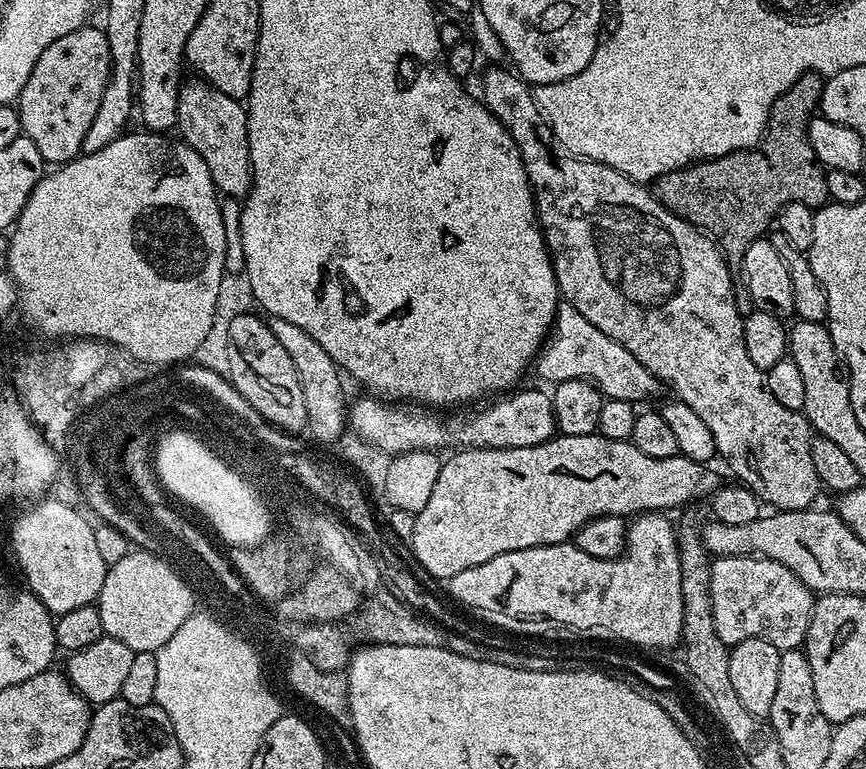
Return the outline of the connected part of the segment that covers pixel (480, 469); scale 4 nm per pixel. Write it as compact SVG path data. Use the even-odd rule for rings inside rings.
M559 434L551 440L542 442L538 446L529 448L465 448L456 450L449 460L445 459L440 466L438 482L434 482L434 490L430 494L426 506L415 513L412 520L412 552L416 560L432 576L437 576L440 582L447 582L454 574L461 570L470 570L470 566L482 566L482 562L490 562L490 558L498 558L498 554L506 554L514 550L526 550L534 546L550 546L571 541L576 532L585 524L599 516L623 516L635 518L645 512L667 513L667 508L680 508L683 504L692 504L695 500L711 497L718 487L716 472L708 464L699 464L685 456L674 458L650 458L650 454L642 454L638 446L634 446L631 440L615 440L599 434L591 436L561 436Z

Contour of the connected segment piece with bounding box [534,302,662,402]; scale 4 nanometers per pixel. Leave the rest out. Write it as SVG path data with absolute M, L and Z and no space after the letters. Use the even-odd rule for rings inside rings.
M567 302L557 307L550 335L534 361L534 372L535 368L542 379L551 382L589 380L609 400L641 402L650 399L662 388L660 379L650 374L650 370L646 370L646 366L642 366L642 362L638 362L626 346L602 334L598 326L590 326L590 322L586 322L586 318L582 318L582 314L578 314L578 310Z

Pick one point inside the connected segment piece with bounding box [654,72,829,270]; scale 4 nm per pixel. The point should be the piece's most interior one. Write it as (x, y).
(734, 198)

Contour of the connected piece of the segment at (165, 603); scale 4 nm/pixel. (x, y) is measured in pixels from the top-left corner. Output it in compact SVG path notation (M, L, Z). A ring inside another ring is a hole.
M129 550L122 562L110 565L102 582L98 607L104 631L118 642L130 646L135 653L157 652L166 642L170 642L170 638L174 638L174 630L178 630L178 626L182 626L182 622L194 614L191 586L158 556L155 551Z

